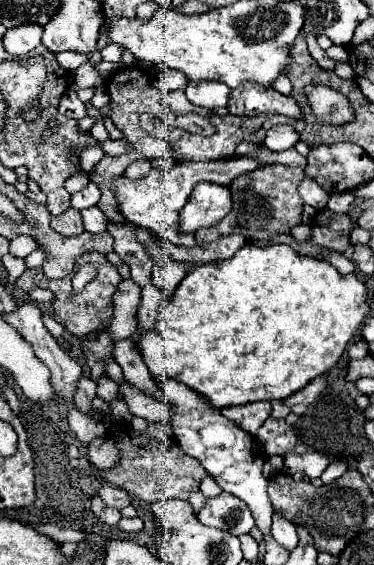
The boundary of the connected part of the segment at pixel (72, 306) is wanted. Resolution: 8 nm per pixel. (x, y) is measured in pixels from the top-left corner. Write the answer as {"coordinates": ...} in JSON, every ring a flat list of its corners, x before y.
{"coordinates":[[96,251,88,253,88,255,82,255,78,261,76,261,76,269,80,269,82,265,86,263,92,263,96,267,96,277,86,285,86,289,82,293,78,293,76,297,70,297,70,291,72,291,72,275,66,275,64,279,58,279,58,281,48,281,44,277,44,273,40,269,26,269,22,273,22,277,16,279,16,287,22,289,22,291,30,291,32,287,44,287,44,289,50,289,56,299,54,299,54,315,60,317,60,323,66,327,66,331,74,337,80,337,80,335,88,335,88,333,94,333,94,331,102,331,104,323,108,325,112,321,112,313,114,313,114,301,112,301,112,295,118,287,118,283,122,281,120,273,108,263,106,255,100,255]]}

